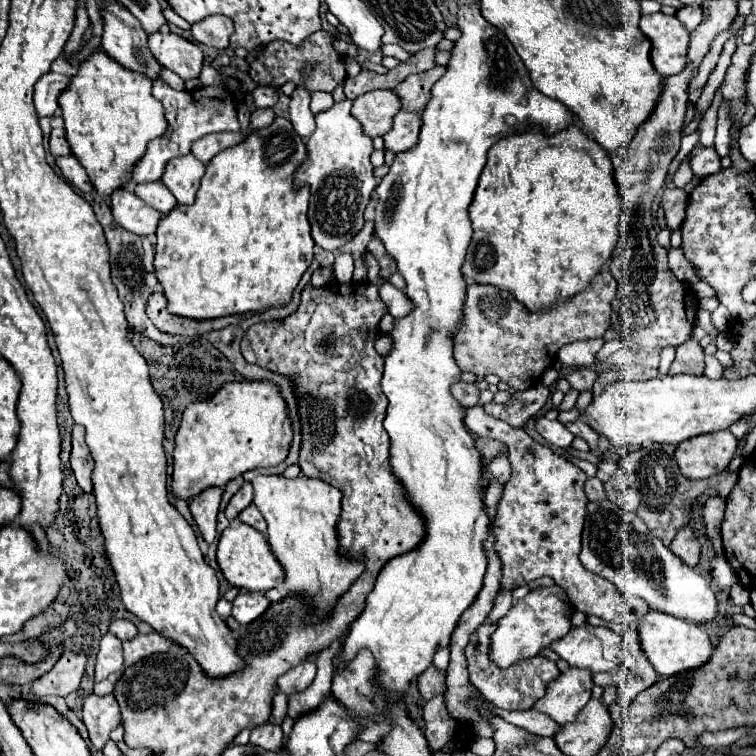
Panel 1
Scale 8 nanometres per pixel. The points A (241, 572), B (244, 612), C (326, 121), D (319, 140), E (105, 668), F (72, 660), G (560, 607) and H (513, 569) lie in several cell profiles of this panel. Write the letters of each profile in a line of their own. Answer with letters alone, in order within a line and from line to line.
A
B
C D
E
F
G
H

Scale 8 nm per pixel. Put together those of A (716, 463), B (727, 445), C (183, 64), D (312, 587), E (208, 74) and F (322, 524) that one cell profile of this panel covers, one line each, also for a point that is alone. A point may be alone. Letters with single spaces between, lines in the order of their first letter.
A B
C
D F
E

